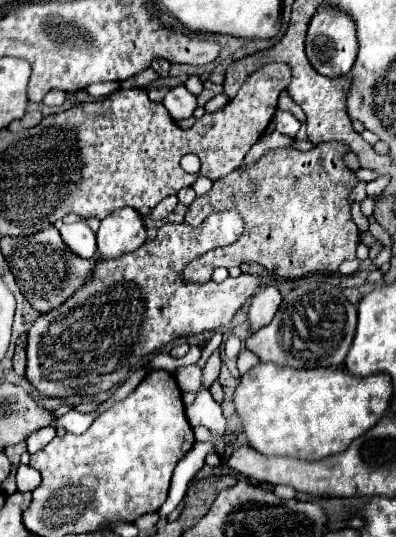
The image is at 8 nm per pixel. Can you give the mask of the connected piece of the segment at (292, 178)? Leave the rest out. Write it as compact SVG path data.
M322 142L308 152L274 148L246 170L238 168L216 180L208 194L188 206L184 222L200 226L212 212L234 208L242 214L244 232L234 244L192 260L184 270L184 280L202 284L210 280L214 268L232 268L242 262L258 262L282 278L302 278L312 272L336 272L344 260L356 258L360 232L350 214L350 196L358 178L344 164L348 152L344 142Z

